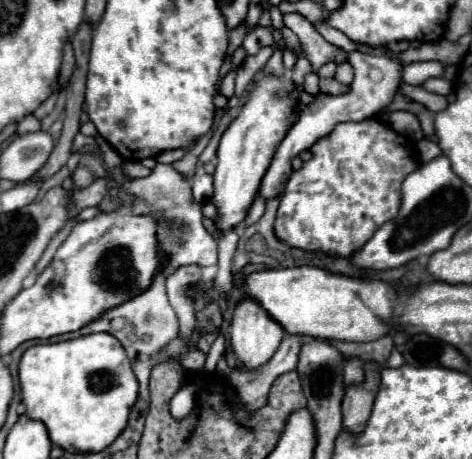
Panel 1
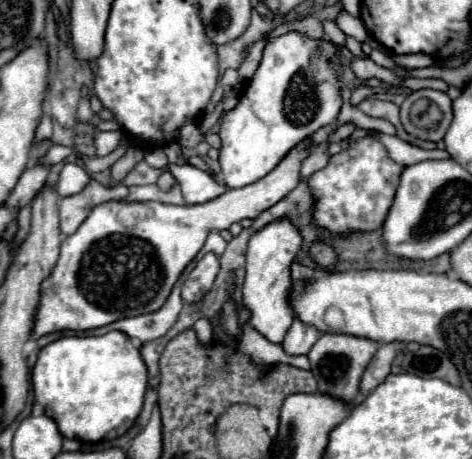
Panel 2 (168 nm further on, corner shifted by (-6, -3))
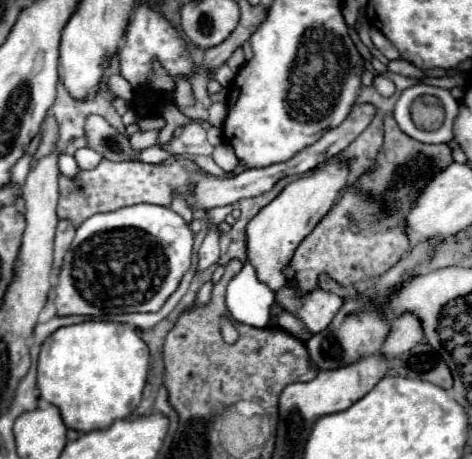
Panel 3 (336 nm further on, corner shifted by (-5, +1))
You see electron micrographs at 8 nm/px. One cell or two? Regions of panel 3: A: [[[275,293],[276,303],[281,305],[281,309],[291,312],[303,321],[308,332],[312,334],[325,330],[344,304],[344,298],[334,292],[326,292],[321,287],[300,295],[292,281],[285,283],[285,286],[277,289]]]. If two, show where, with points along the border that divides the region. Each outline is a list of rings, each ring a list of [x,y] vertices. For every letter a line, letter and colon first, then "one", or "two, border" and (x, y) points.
A: one

